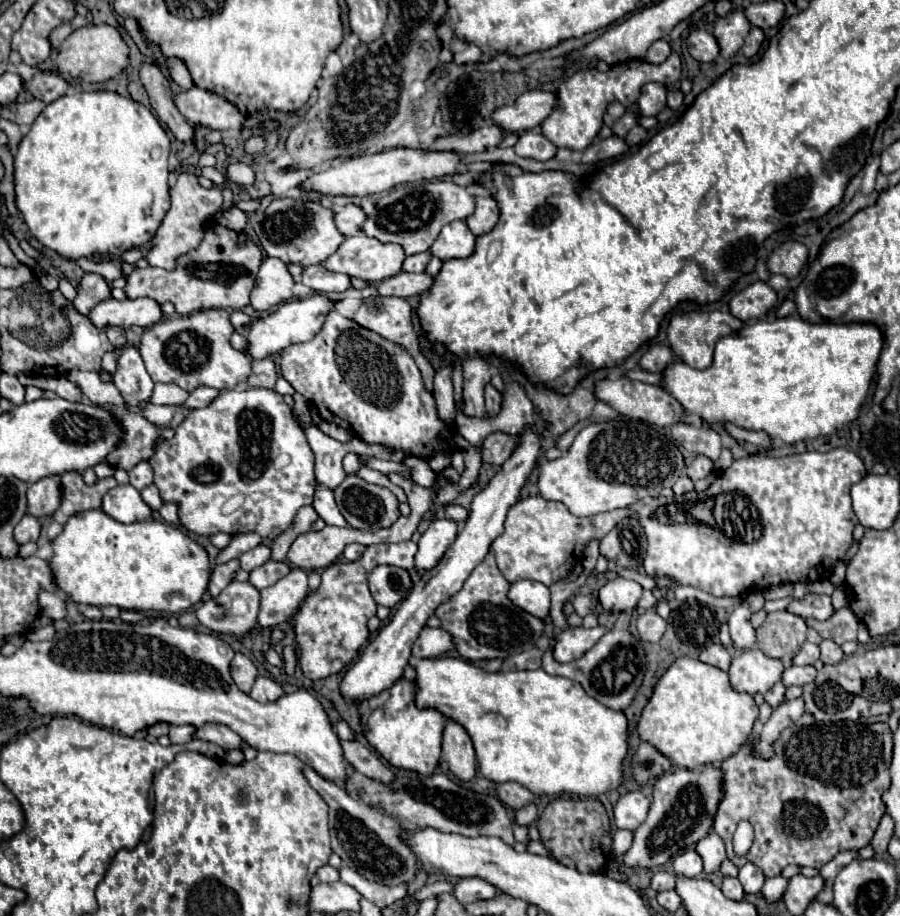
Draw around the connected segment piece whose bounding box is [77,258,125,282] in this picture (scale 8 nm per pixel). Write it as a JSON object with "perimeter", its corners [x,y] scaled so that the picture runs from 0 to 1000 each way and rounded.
{"perimeter":[[[92,282],[92,284],[88,284],[86,286],[94,297],[108,297],[108,299],[112,299],[114,303],[119,303],[121,308],[126,308],[130,306],[130,303],[139,303],[137,297],[134,297],[134,293],[130,290],[130,288],[126,288],[126,286],[103,286],[103,284],[97,284],[97,282]]]}

